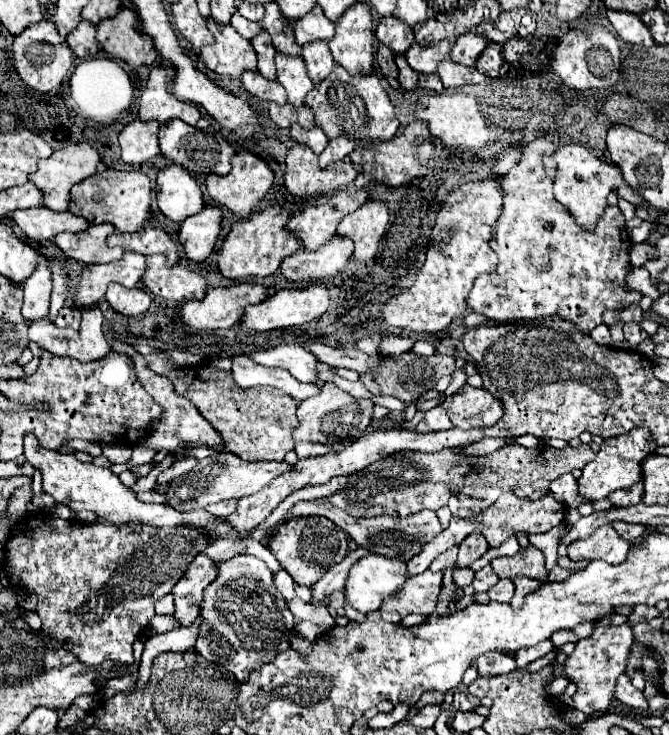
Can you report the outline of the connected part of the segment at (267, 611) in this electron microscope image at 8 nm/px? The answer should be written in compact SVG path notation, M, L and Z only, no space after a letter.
M235 555L229 561L217 561L217 579L207 585L199 615L203 619L199 627L199 635L195 641L195 651L203 655L205 659L223 665L227 671L231 671L237 681L245 681L251 671L261 669L263 665L275 661L277 653L287 651L291 647L291 637L293 637L293 627L295 627L295 617L289 611L283 595L275 587L275 573L257 557L253 555Z

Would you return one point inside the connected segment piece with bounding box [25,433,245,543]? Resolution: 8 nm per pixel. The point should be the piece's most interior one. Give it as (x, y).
(78, 485)

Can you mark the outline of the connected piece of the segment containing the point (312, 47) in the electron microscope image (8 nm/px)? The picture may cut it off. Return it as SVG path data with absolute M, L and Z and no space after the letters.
M327 41L305 43L301 55L303 55L305 63L307 63L307 73L309 73L309 77L311 77L313 83L321 83L333 71L335 59L329 53Z

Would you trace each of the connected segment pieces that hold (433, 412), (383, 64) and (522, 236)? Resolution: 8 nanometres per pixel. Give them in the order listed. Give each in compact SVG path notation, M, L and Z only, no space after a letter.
M439 405L439 407L433 407L425 413L425 417L419 421L419 425L415 427L415 431L421 431L421 433L435 433L435 431L445 431L445 429L451 429L451 421L445 413L445 409Z
M379 45L379 49L377 49L377 63L381 67L381 73L389 81L389 85L391 87L399 87L397 65L395 65L395 59L393 59L393 51L387 45Z
M537 139L537 141L527 143L527 145L523 147L523 159L521 159L521 163L519 163L517 167L513 167L513 169L507 173L507 177L503 179L505 205L503 205L503 213L501 213L497 225L493 227L493 237L491 237L491 247L493 247L493 251L499 255L499 263L497 263L497 269L495 269L493 273L485 273L485 275L477 277L477 281L475 281L475 285L473 285L471 293L469 293L469 307L471 307L475 313L487 315L489 319L495 319L495 321L499 321L499 323L533 321L533 319L543 319L543 317L561 317L561 319L567 319L567 321L575 323L581 331L587 333L587 331L591 331L595 325L601 323L601 315L603 315L605 309L617 309L621 303L623 303L625 307L629 307L631 303L637 303L637 301L641 299L641 293L631 291L631 289L627 287L627 283L625 283L625 273L627 273L627 267L629 267L629 245L631 245L631 243L629 243L629 235L627 235L627 229L625 229L625 217L623 217L623 221L621 221L622 212L619 211L619 207L617 207L617 215L615 215L617 227L607 227L605 217L611 217L611 215L603 215L603 217L599 219L595 231L587 231L587 229L579 227L579 225L575 223L575 217L569 213L569 209L567 209L565 205L561 205L559 201L555 201L555 197L553 197L553 183L551 183L551 179L547 177L545 167L543 167L543 161L541 161L541 155L551 155L553 149L557 149L555 143L549 143L549 141L545 141L545 139Z

